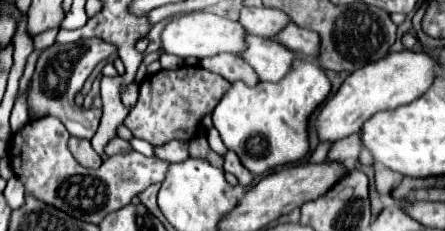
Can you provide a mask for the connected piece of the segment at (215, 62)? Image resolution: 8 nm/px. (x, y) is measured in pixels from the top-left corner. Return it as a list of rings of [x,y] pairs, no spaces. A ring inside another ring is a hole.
[[[218,53],[212,57],[204,57],[204,59],[200,59],[200,65],[212,73],[222,75],[230,83],[244,79],[244,81],[248,81],[248,85],[256,85],[256,79],[258,79],[254,69],[232,53]]]

